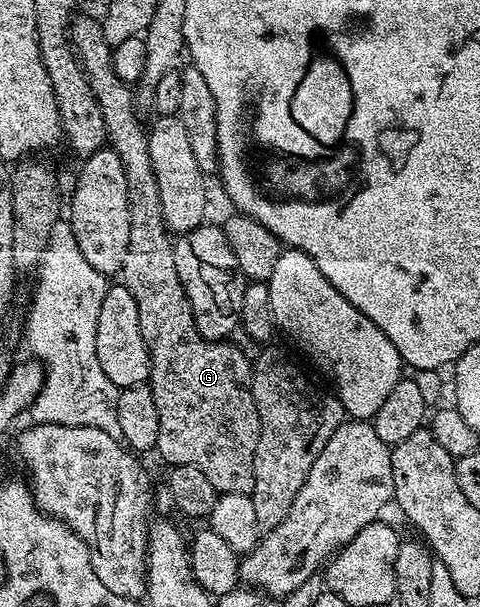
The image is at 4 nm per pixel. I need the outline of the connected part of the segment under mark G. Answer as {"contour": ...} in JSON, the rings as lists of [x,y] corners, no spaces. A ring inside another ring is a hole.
{"contour":[[[76,17],[71,23],[71,48],[75,52],[76,58],[83,66],[83,71],[87,73],[89,88],[93,88],[93,96],[97,96],[97,104],[101,104],[101,116],[105,116],[105,128],[107,129],[107,140],[110,149],[117,151],[121,156],[121,162],[125,168],[125,184],[129,187],[129,252],[125,252],[125,264],[121,271],[121,285],[129,288],[133,292],[133,300],[137,300],[137,320],[141,320],[141,336],[147,345],[147,351],[151,357],[151,376],[149,385],[153,392],[153,400],[157,400],[157,416],[159,417],[159,435],[157,436],[157,454],[167,461],[168,467],[172,466],[196,466],[205,472],[205,477],[209,479],[209,484],[218,490],[220,494],[250,494],[255,477],[253,476],[253,456],[257,452],[257,440],[259,439],[259,417],[257,416],[257,404],[253,400],[251,391],[251,372],[253,369],[252,359],[246,358],[242,354],[244,351],[238,345],[234,346],[234,341],[224,340],[221,342],[209,342],[197,332],[197,324],[193,320],[193,312],[189,300],[185,296],[185,288],[181,284],[181,276],[177,276],[177,260],[173,260],[172,235],[167,229],[163,213],[161,212],[161,192],[157,192],[157,176],[153,176],[153,160],[149,160],[149,144],[147,143],[147,130],[139,123],[139,118],[135,115],[137,98],[133,93],[132,87],[121,80],[121,76],[115,74],[111,51],[113,47],[108,42],[103,41],[103,23],[98,17],[82,18]]]}

